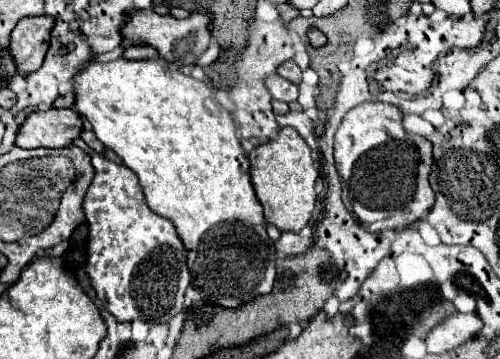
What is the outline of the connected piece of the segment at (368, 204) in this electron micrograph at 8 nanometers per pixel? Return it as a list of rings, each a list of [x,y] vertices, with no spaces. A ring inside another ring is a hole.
[[[374,101],[374,103],[360,103],[346,113],[342,125],[336,131],[334,143],[334,157],[336,167],[342,181],[342,201],[344,205],[356,215],[358,223],[366,231],[384,231],[384,229],[404,229],[416,219],[422,219],[428,209],[434,205],[434,191],[430,187],[430,173],[432,173],[432,143],[422,135],[412,135],[402,125],[404,113],[390,103]]]

